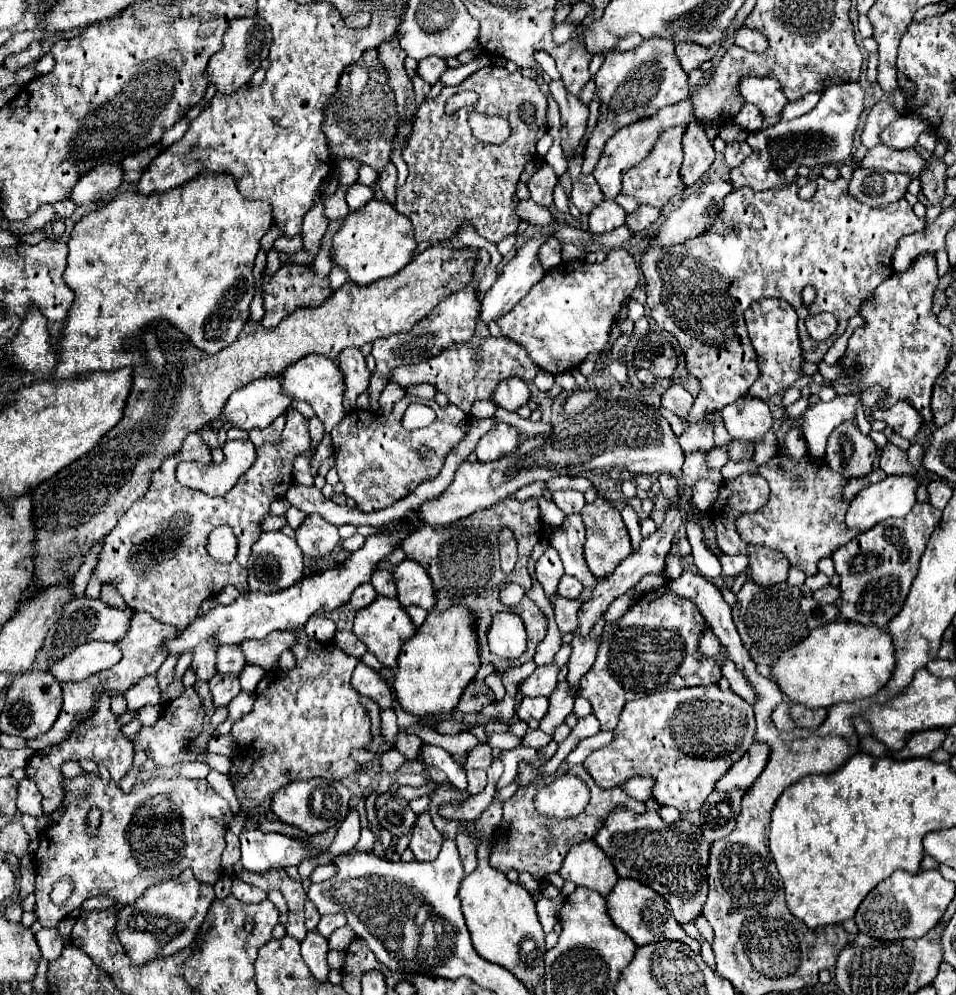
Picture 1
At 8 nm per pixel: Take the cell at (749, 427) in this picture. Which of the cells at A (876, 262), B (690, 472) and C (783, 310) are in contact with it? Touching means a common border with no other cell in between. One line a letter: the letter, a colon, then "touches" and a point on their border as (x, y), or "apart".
A: touches (731, 403)
B: apart
C: touches (754, 398)

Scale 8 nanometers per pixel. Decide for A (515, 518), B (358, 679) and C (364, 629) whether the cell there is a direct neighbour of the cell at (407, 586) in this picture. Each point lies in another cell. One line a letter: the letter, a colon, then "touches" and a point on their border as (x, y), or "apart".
A: touches (427, 576)
B: apart
C: touches (399, 603)

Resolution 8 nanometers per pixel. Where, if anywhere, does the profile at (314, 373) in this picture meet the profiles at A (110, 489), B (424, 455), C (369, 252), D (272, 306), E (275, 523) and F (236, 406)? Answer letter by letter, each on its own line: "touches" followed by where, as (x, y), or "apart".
A: touches (305, 357)
B: touches (339, 421)
C: apart
D: apart
E: apart
F: touches (282, 392)

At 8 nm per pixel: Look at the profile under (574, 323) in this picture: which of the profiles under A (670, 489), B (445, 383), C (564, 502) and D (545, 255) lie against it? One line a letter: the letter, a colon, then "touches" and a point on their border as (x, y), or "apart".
A: apart
B: touches (523, 348)
C: apart
D: touches (554, 267)

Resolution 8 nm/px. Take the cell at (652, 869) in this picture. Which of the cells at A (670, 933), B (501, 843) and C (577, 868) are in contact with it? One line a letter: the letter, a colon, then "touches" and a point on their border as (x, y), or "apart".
A: touches (658, 893)
B: touches (612, 810)
C: touches (607, 856)

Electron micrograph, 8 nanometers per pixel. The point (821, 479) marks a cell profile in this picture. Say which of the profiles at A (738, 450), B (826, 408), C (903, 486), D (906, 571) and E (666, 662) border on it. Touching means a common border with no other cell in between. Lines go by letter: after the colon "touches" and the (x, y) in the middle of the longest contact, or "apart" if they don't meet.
A: touches (740, 460)
B: touches (814, 458)
C: touches (845, 521)
D: touches (845, 544)
E: apart

